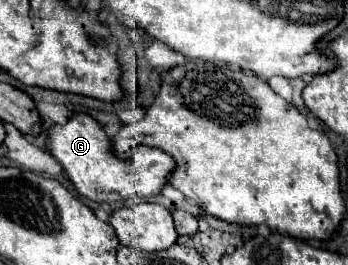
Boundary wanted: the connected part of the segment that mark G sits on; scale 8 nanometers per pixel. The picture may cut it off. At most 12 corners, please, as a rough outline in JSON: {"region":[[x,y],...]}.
{"region":[[86,113],[48,129],[46,147],[96,203],[160,193],[174,159],[138,145],[112,153]]}

